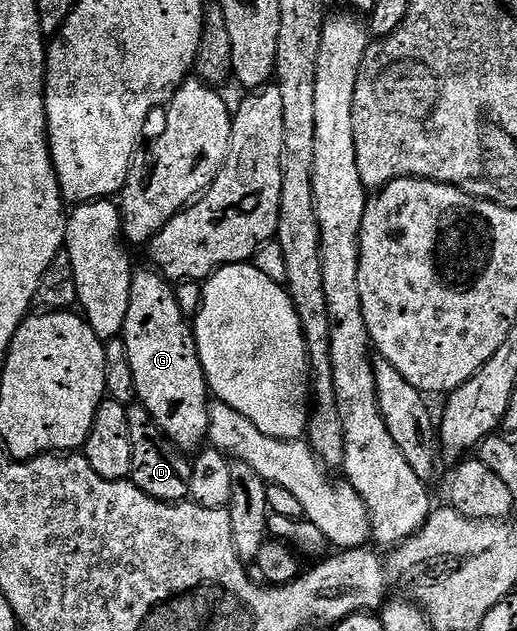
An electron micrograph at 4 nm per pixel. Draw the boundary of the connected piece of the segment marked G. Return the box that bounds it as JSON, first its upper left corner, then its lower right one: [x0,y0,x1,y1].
[121,270,209,454]

